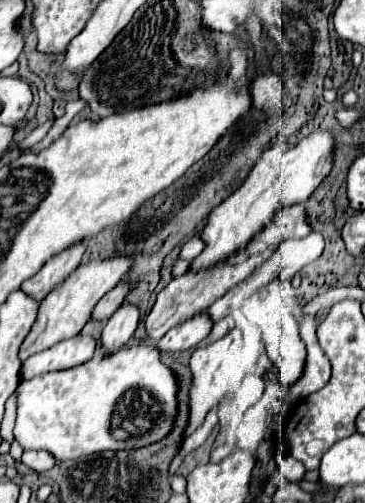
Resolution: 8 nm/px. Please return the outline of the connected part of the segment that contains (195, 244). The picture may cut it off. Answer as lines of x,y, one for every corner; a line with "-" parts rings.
195,236
195,238
191,238
189,242
185,242
183,244
183,250
181,250
181,258
183,260
195,260
201,252
203,252
203,248
205,248
205,242
201,240
201,236

